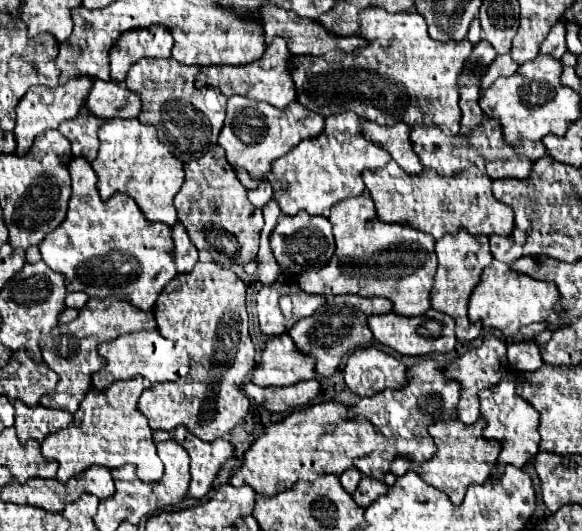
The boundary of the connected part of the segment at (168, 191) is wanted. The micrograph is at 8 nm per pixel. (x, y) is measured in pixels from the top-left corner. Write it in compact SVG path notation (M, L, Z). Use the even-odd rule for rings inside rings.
M113 118L99 128L98 137L101 147L93 161L93 169L99 177L99 195L107 199L113 193L125 193L135 199L147 219L173 227L177 223L173 197L183 185L183 163L171 157L171 149L167 149L167 145L161 145L155 129L151 125L141 125L138 118Z

